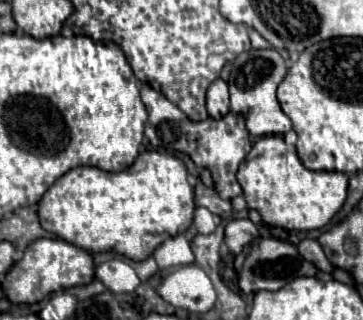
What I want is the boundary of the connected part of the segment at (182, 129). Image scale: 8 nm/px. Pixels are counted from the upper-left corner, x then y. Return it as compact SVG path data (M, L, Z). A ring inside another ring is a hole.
M142 84L140 94L142 94L142 102L148 110L148 126L146 126L144 134L148 136L152 146L184 152L194 160L196 166L210 170L210 174L214 178L214 188L220 194L220 198L232 200L234 196L242 194L242 188L236 180L236 170L252 148L244 114L230 112L220 120L208 118L204 122L192 122L186 118L186 114L176 104L166 100L164 94L152 90L148 84Z

